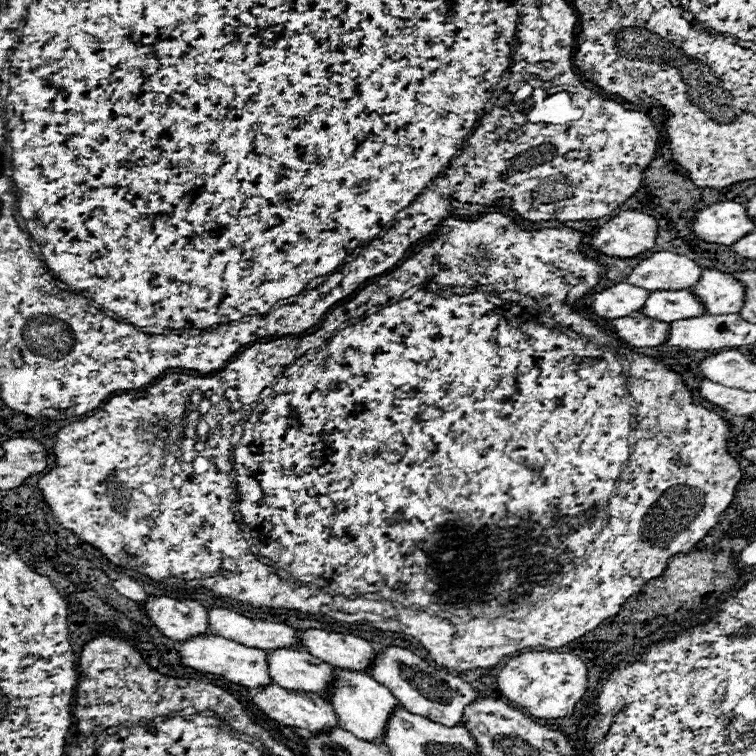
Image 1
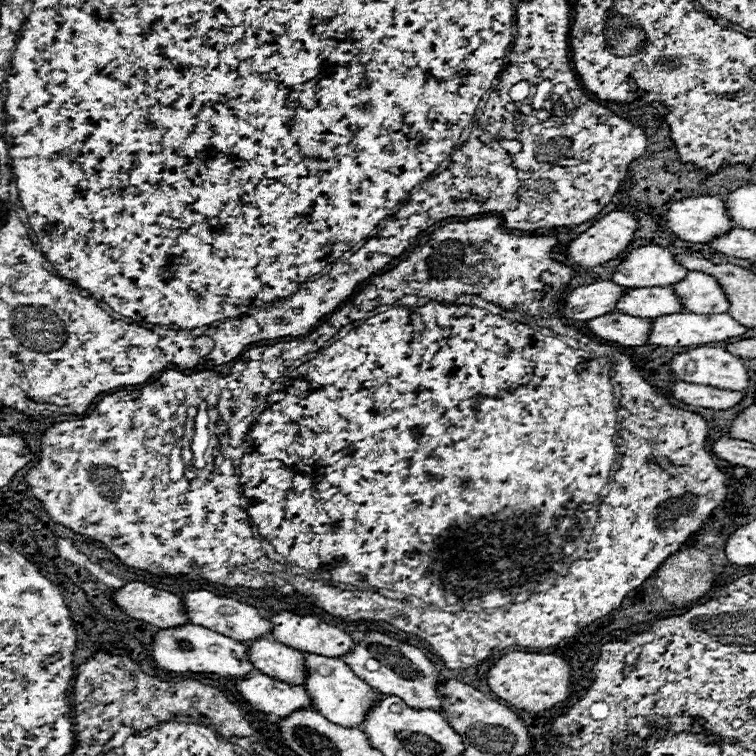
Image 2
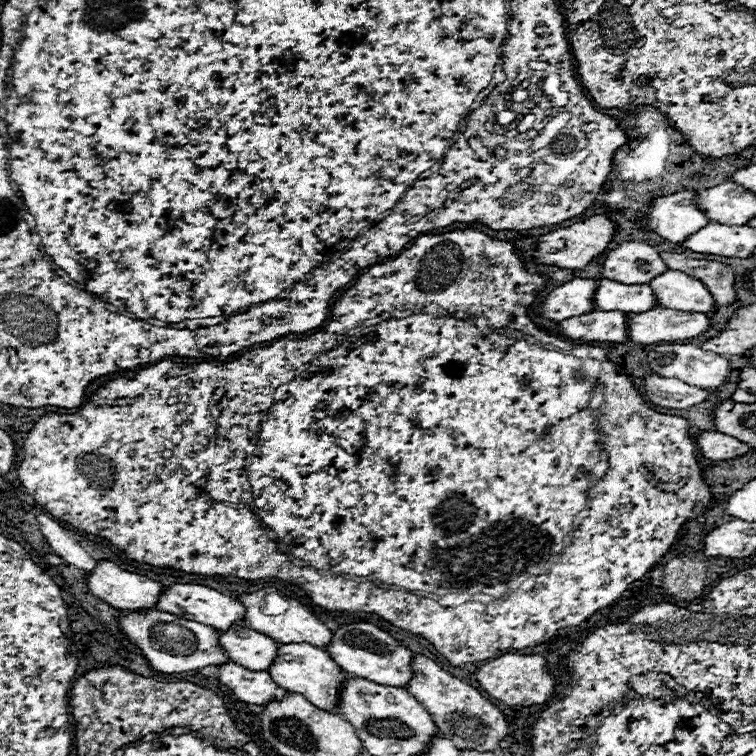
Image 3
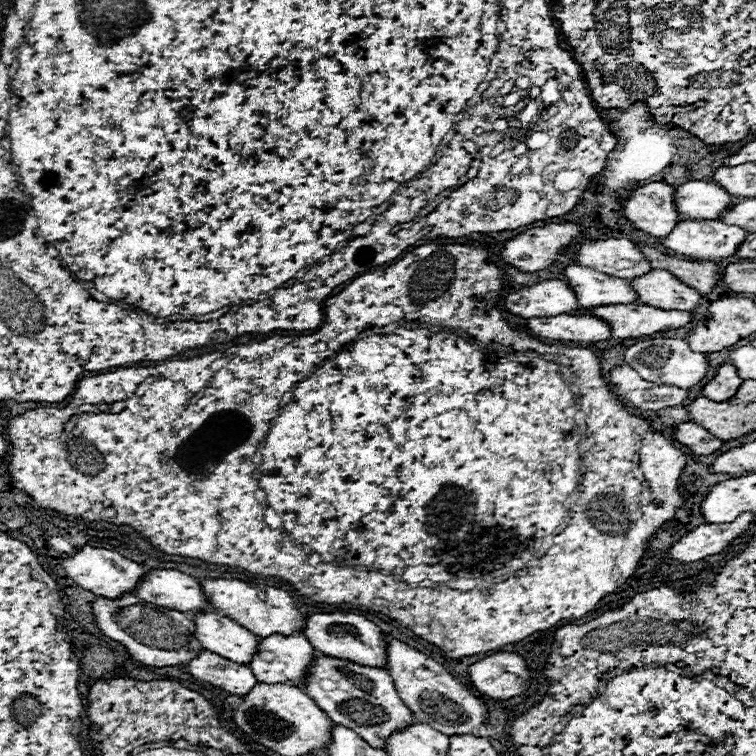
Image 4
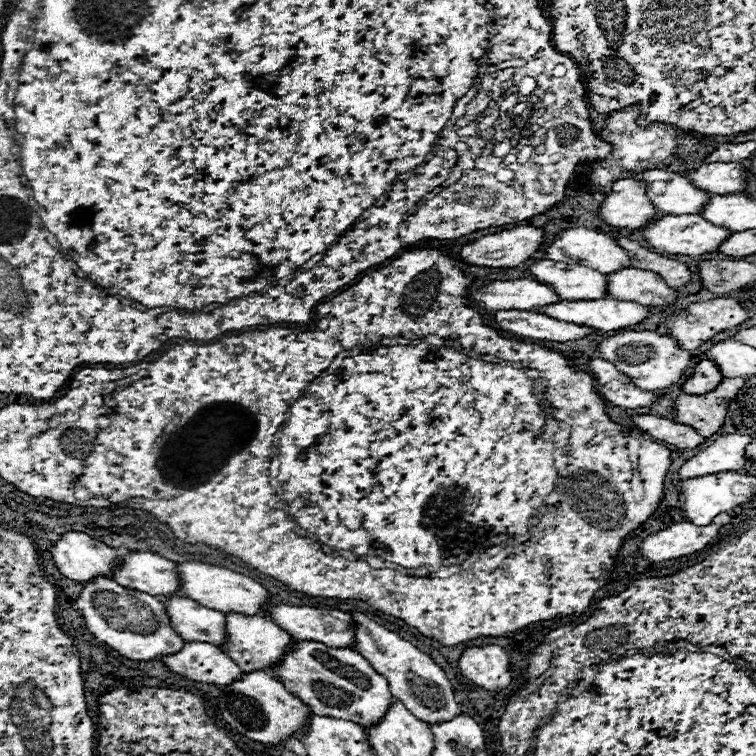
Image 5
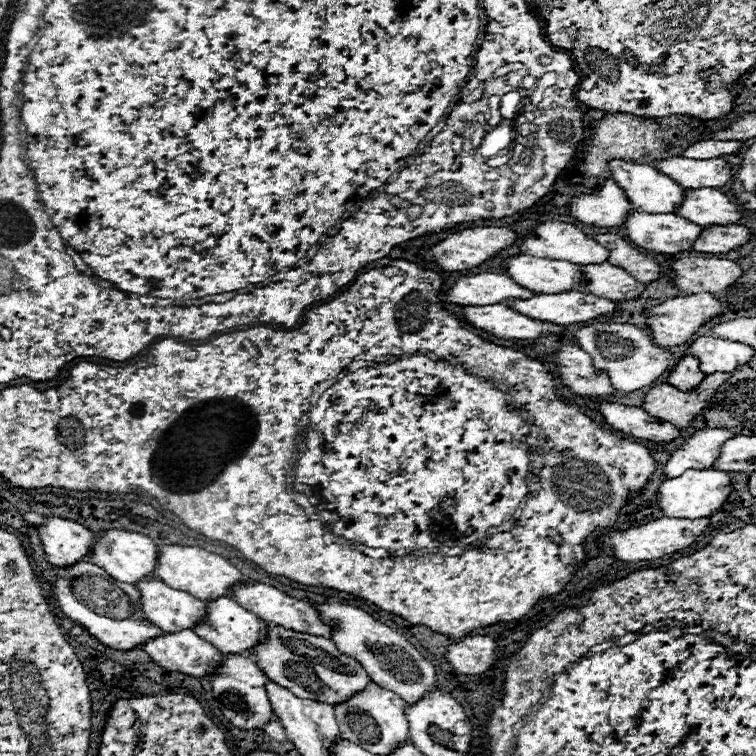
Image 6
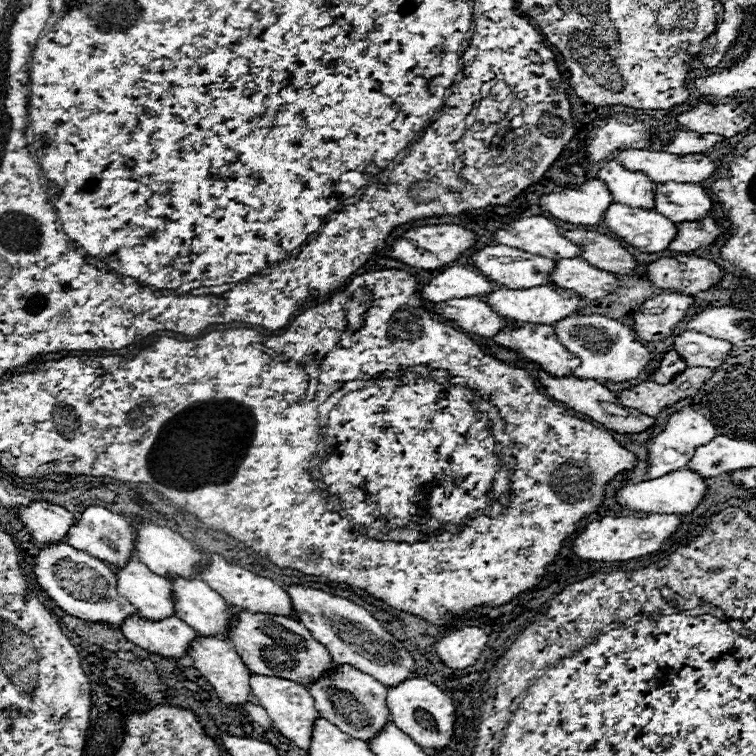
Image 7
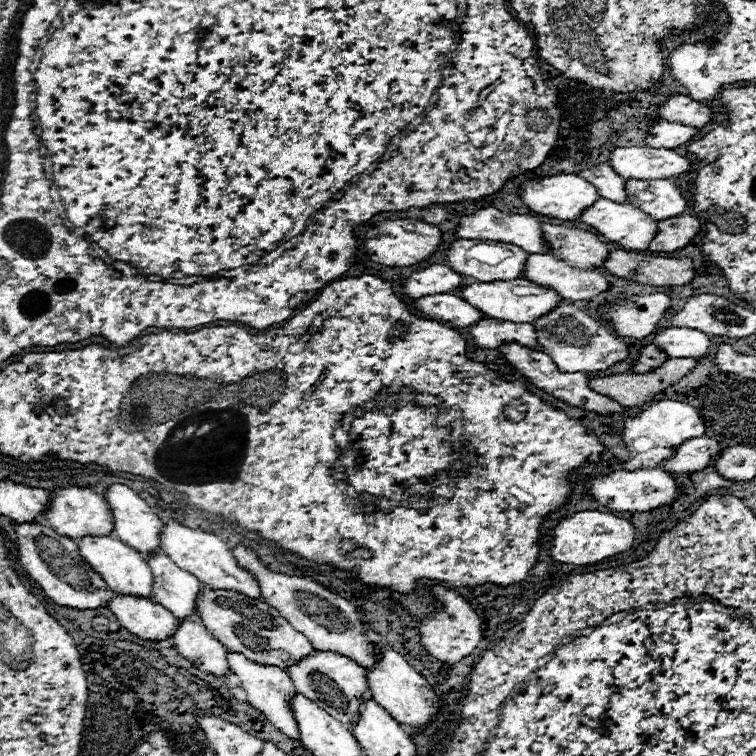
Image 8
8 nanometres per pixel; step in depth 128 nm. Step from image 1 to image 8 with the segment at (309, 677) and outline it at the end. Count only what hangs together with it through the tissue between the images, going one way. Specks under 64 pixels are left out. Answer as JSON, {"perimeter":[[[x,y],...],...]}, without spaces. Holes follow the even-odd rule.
{"perimeter":[[[84,536],[82,540],[76,540],[76,544],[80,550],[80,556],[84,556],[88,564],[92,564],[92,568],[102,576],[102,580],[106,580],[110,590],[152,598],[150,594],[152,592],[152,570],[146,564],[146,560],[140,556],[140,552],[134,552],[134,548],[130,548],[128,544],[120,542],[114,536]]]}

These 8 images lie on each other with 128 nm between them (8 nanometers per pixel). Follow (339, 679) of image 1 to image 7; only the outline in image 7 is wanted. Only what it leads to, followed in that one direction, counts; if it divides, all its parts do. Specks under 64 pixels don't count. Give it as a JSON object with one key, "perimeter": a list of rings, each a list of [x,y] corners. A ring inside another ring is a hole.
{"perimeter":[[[174,578],[170,580],[174,588],[176,610],[174,614],[180,620],[186,620],[198,634],[224,634],[228,618],[234,612],[234,606],[228,606],[226,600],[212,590],[206,582],[198,578]]]}

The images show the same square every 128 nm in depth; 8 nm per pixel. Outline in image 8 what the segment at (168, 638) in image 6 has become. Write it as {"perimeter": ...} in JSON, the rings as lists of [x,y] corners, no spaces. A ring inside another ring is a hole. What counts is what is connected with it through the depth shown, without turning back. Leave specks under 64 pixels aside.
{"perimeter":[[[114,594],[114,598],[108,602],[108,608],[116,614],[120,626],[128,628],[134,636],[144,638],[144,640],[168,640],[172,632],[178,628],[178,620],[172,616],[170,610],[166,610],[162,604],[154,600],[144,600],[142,596]]]}

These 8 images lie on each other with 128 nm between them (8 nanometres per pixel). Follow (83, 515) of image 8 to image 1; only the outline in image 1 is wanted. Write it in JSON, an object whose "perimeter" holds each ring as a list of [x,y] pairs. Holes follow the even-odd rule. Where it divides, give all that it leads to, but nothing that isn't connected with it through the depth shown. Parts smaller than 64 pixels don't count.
{"perimeter":[[[216,606],[206,608],[208,608],[210,630],[216,632],[218,636],[230,636],[230,640],[242,640],[242,644],[250,644],[262,650],[300,646],[296,630],[286,624],[248,618],[228,608],[216,608]]]}

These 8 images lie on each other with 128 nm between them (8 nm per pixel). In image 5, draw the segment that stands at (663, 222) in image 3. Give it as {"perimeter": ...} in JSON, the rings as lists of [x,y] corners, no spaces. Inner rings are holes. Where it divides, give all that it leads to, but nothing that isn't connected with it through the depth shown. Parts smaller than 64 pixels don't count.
{"perimeter":[[[632,178],[616,180],[610,194],[598,208],[600,220],[618,228],[642,228],[642,224],[656,220],[658,212],[646,198],[646,186]]]}

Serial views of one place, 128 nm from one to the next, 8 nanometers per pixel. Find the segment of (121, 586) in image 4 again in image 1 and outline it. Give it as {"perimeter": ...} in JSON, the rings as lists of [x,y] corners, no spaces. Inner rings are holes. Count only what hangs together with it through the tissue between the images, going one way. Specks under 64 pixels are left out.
{"perimeter":[[[148,594],[142,604],[146,616],[158,630],[172,640],[188,640],[196,634],[206,634],[208,614],[206,608],[196,600],[174,600],[168,596]]]}

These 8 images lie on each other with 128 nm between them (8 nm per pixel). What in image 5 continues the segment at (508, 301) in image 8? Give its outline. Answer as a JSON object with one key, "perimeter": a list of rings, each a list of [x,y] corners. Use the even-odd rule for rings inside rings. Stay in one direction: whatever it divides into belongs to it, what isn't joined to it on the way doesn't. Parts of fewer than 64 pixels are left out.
{"perimeter":[[[612,298],[560,300],[560,302],[538,308],[538,312],[546,316],[554,316],[556,320],[562,320],[562,322],[586,324],[590,328],[604,330],[604,332],[630,328],[648,316],[646,306],[638,302],[622,302]]]}

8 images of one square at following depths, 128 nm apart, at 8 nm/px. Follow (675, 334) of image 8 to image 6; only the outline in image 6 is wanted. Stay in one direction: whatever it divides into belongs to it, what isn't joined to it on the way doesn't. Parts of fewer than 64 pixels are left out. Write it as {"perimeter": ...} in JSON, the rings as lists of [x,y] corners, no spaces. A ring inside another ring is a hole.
{"perimeter":[[[698,336],[688,344],[686,350],[690,356],[700,360],[700,370],[706,374],[712,372],[736,372],[742,364],[750,362],[754,350],[740,342],[730,342],[724,338]]]}

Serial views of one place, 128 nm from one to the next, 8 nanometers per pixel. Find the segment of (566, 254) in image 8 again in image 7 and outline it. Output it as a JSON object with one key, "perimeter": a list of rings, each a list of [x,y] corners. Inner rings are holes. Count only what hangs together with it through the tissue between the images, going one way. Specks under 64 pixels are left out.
{"perimeter":[[[566,230],[564,236],[582,248],[580,258],[594,268],[606,268],[614,274],[630,274],[638,268],[636,258],[620,246],[618,240],[592,230]]]}

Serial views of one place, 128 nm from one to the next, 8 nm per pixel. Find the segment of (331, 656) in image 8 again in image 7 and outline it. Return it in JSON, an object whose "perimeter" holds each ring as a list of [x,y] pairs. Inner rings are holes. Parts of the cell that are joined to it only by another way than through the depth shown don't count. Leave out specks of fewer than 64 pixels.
{"perimeter":[[[338,664],[334,674],[320,676],[308,686],[308,692],[314,698],[314,706],[318,708],[322,718],[330,720],[332,724],[342,728],[342,732],[348,732],[358,740],[368,742],[388,720],[392,720],[386,708],[386,688],[378,680],[356,670],[350,664]]]}

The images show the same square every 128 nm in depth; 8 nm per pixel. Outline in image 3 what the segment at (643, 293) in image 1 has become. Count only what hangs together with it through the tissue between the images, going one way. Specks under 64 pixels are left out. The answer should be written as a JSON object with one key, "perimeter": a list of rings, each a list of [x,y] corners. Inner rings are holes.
{"perimeter":[[[574,278],[550,290],[546,298],[532,308],[532,312],[546,320],[564,320],[570,316],[580,316],[582,312],[592,312],[596,282]]]}

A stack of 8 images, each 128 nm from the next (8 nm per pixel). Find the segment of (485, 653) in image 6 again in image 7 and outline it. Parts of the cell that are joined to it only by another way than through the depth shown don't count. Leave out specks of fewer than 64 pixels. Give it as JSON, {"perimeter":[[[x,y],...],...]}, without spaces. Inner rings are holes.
{"perimeter":[[[456,626],[448,634],[438,636],[434,642],[438,658],[448,666],[462,670],[472,666],[476,658],[482,654],[488,636],[478,626]]]}

